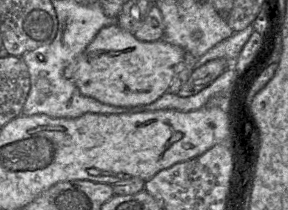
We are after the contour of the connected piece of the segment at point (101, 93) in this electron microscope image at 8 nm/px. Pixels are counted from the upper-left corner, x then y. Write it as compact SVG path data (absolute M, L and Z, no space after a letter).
M110 25L97 33L87 48L65 69L64 75L73 81L84 96L112 106L137 106L148 105L167 92L175 75L186 68L186 65L187 53L181 47L162 39L153 42L140 41L118 25Z

